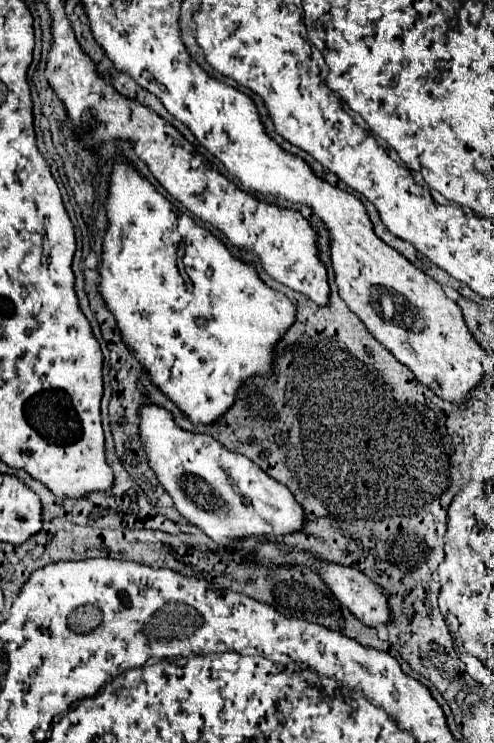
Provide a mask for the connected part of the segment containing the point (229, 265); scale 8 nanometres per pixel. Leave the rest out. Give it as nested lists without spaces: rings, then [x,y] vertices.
[[[120,156],[112,166],[112,176],[110,176],[110,184],[108,184],[108,198],[106,198],[104,208],[106,208],[106,216],[108,216],[108,228],[106,228],[106,234],[104,234],[102,260],[100,260],[100,266],[98,266],[98,272],[100,272],[98,294],[102,296],[106,308],[114,314],[118,332],[122,334],[122,340],[126,342],[126,348],[138,358],[138,362],[146,370],[150,382],[158,390],[162,390],[180,408],[180,412],[184,416],[188,416],[188,420],[192,424],[210,426],[222,414],[226,414],[226,410],[230,410],[230,406],[234,404],[236,392],[242,384],[246,384],[246,378],[252,378],[254,374],[266,374],[266,370],[270,370],[270,358],[274,358],[276,340],[282,338],[282,334],[286,334],[286,330],[294,324],[294,302],[290,302],[282,292],[268,288],[258,278],[258,272],[256,272],[254,266],[244,264],[242,260],[234,258],[228,252],[228,248],[216,236],[212,236],[206,228],[194,224],[194,220],[190,216],[174,212],[176,208],[132,164],[128,164]]]

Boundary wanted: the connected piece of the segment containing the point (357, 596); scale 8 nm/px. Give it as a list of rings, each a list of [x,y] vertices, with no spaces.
[[[318,562],[316,566],[318,574],[324,578],[324,582],[328,584],[328,588],[332,590],[332,594],[366,626],[370,628],[378,628],[384,624],[390,624],[392,620],[392,612],[390,612],[390,604],[388,604],[388,594],[384,592],[384,588],[380,588],[376,582],[372,582],[366,574],[362,574],[356,568],[346,568],[346,566],[338,566],[338,564],[326,564],[326,562]]]

